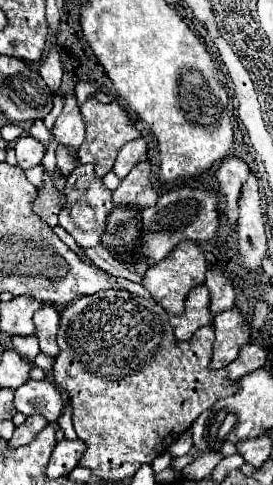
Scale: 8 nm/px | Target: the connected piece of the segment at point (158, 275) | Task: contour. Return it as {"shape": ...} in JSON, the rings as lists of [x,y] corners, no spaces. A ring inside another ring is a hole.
{"shape":[[[180,242],[158,266],[152,266],[144,272],[144,288],[150,292],[152,300],[158,302],[168,314],[182,314],[184,312],[184,300],[188,296],[188,292],[198,286],[204,284],[204,274],[206,274],[208,266],[206,266],[206,258],[202,254],[202,250],[192,242]]]}

